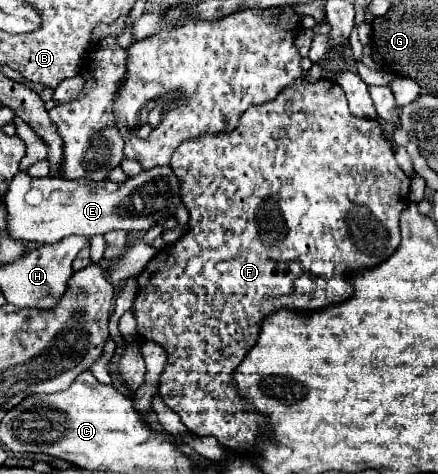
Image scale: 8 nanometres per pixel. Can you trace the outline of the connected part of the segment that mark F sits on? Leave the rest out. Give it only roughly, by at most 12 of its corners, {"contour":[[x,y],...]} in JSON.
{"contour":[[334,81],[170,161],[138,275],[162,401],[242,457],[232,373],[278,309],[354,295],[410,179]]}

